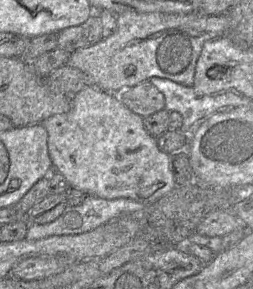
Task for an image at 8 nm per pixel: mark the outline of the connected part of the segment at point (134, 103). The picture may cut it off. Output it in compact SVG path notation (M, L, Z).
M146 80L118 94L121 102L141 117L150 116L165 107L163 94Z

